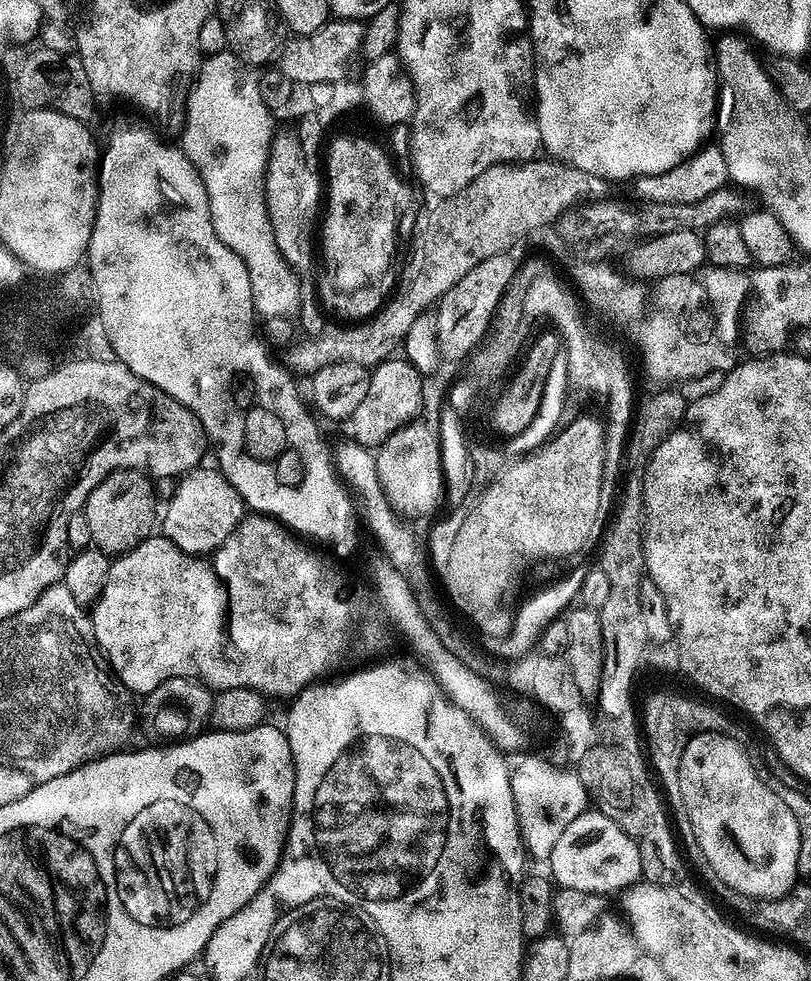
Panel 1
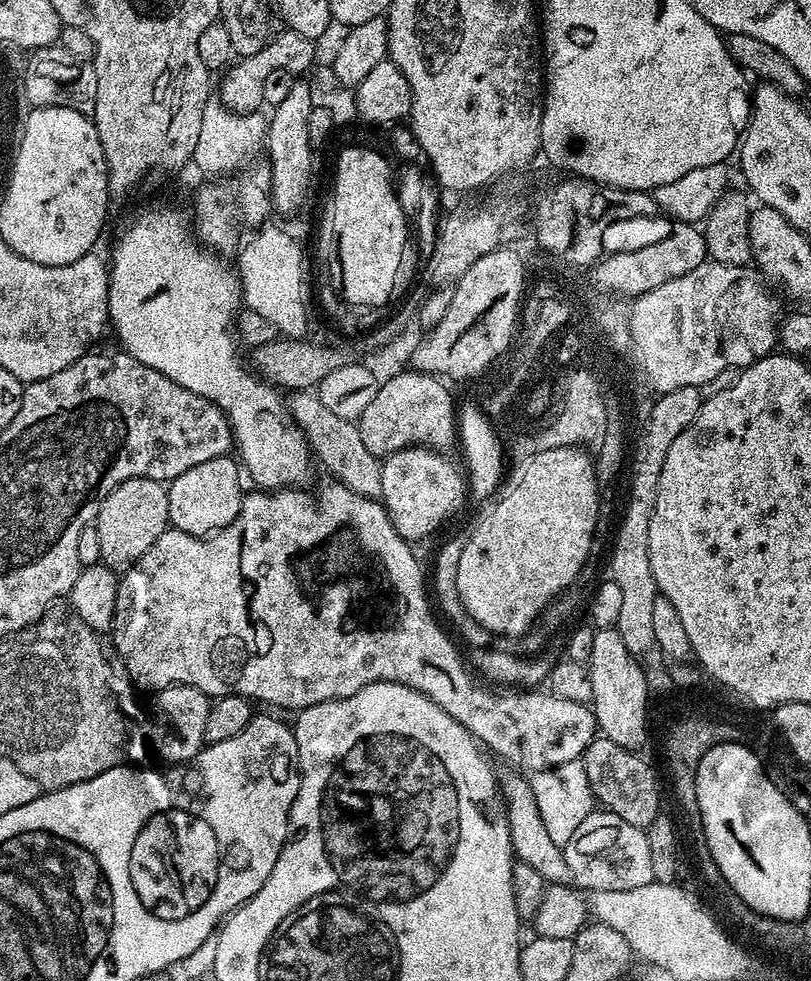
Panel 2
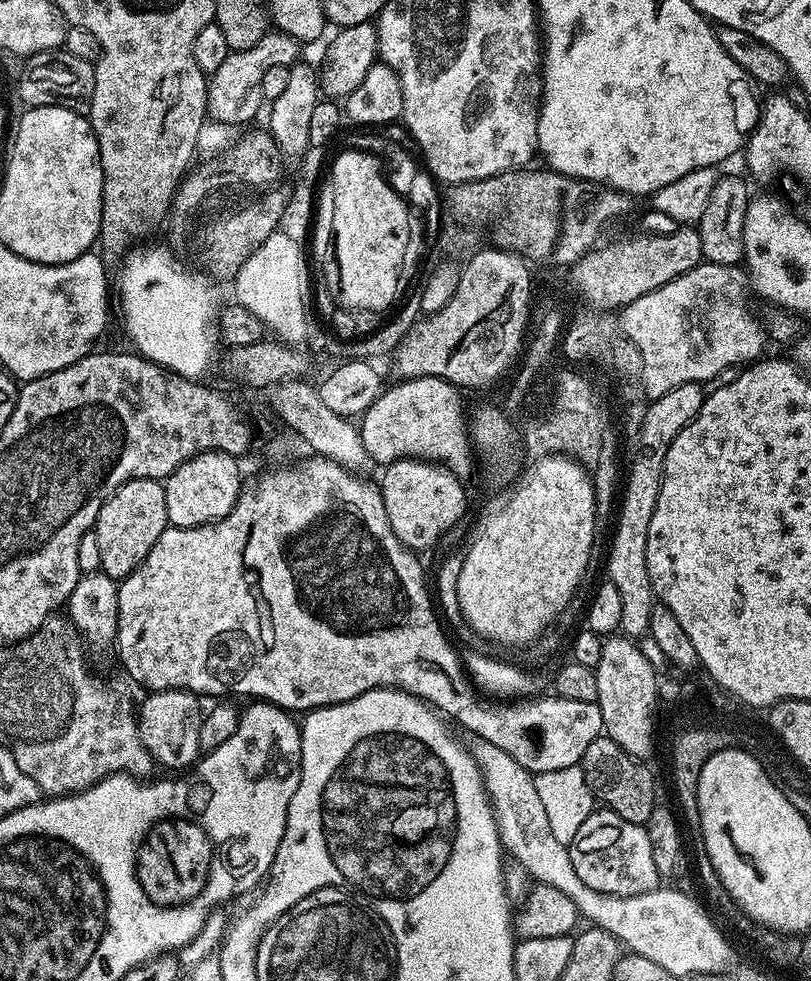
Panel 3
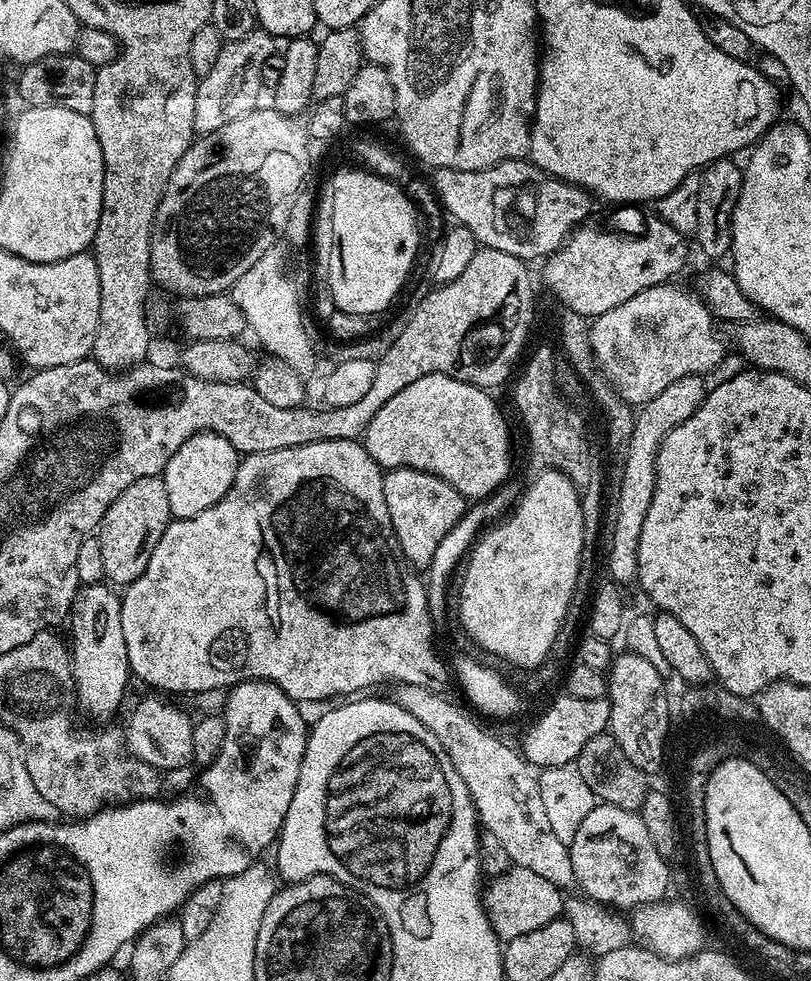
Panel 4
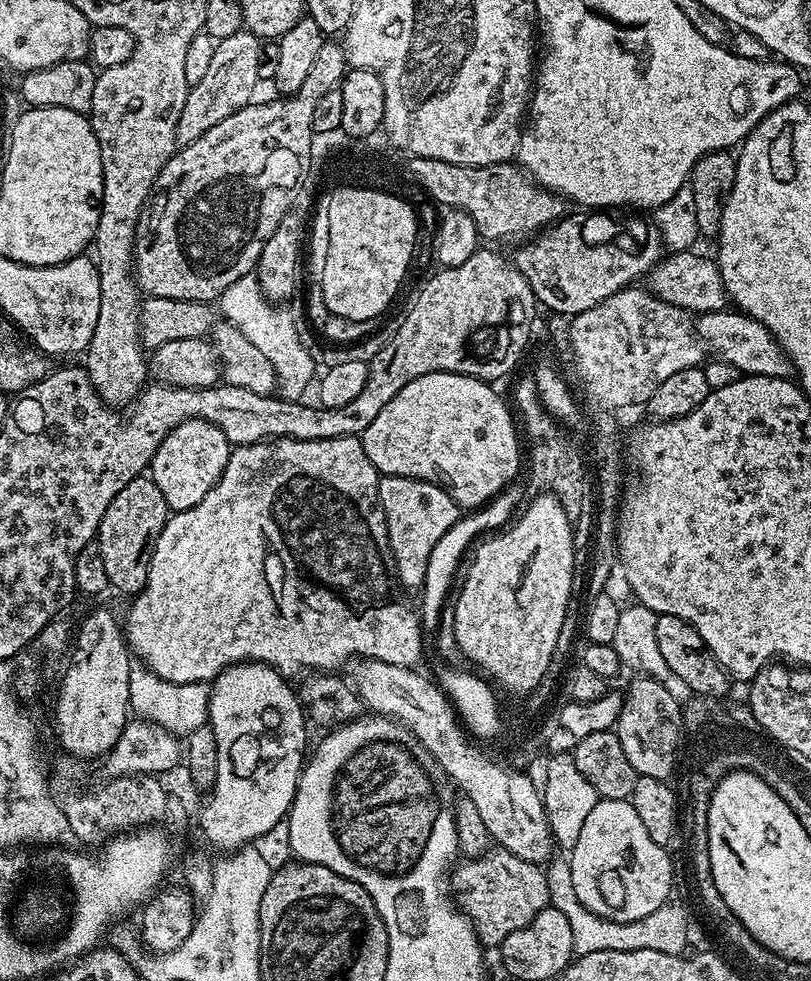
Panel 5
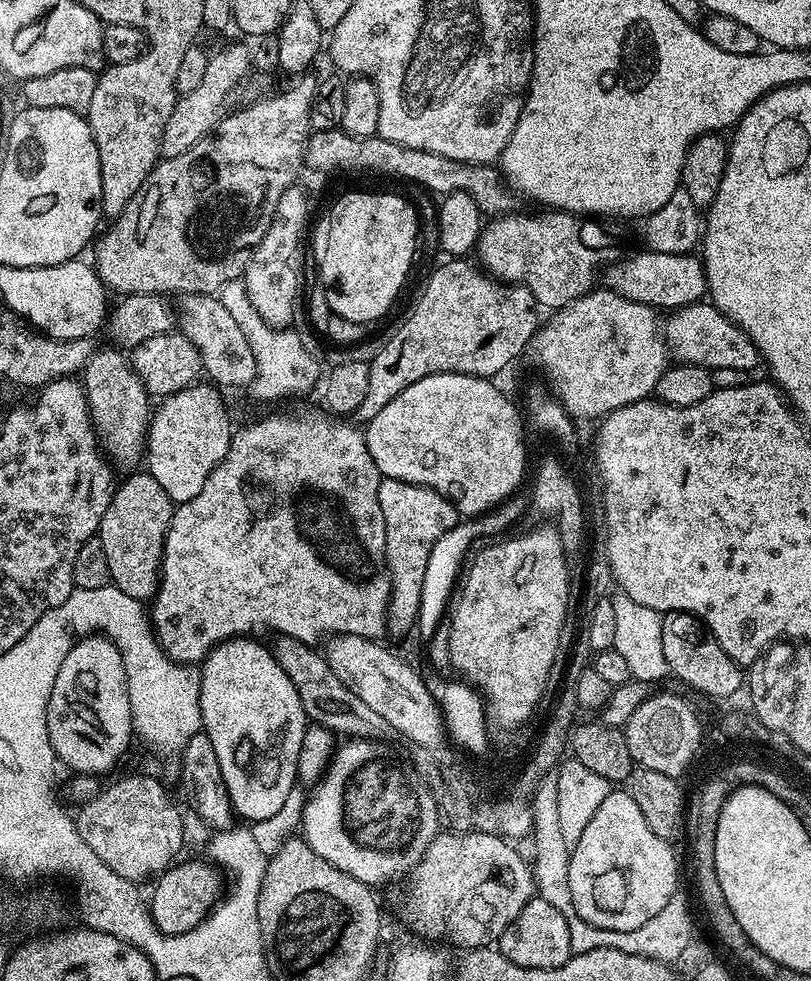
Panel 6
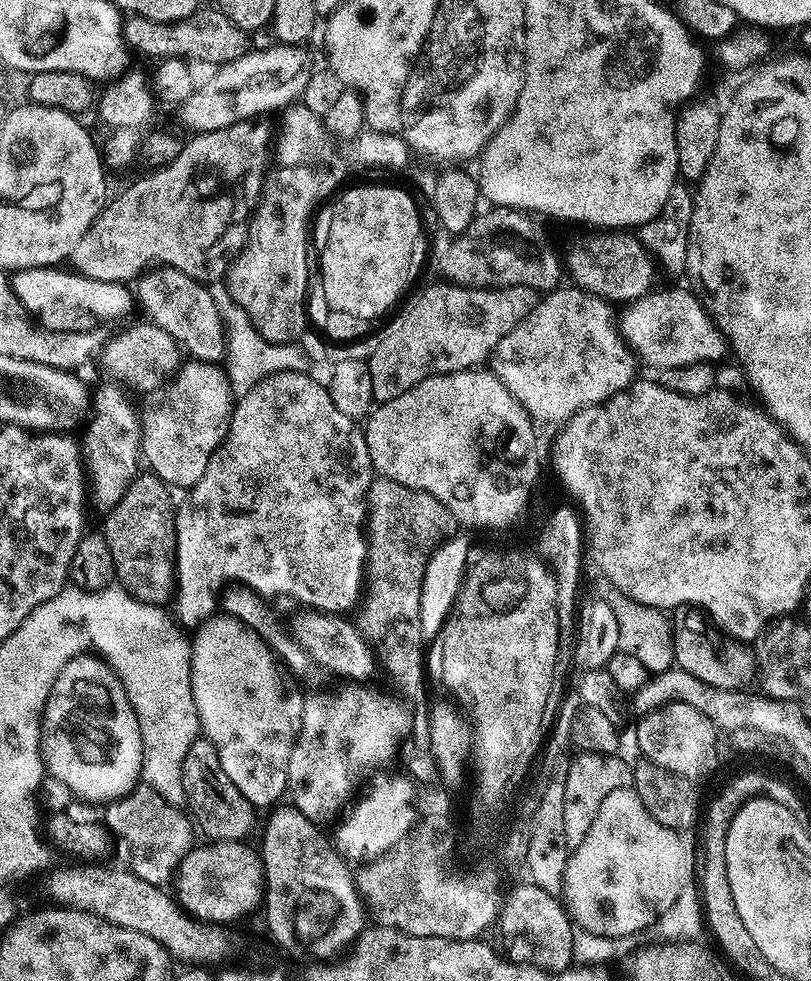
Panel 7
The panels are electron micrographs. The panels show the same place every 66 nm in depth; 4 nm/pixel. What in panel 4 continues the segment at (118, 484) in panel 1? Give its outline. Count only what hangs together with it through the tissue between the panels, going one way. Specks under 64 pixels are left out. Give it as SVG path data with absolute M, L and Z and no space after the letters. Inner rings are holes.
M160 476L138 478L138 482L126 486L126 490L122 490L122 494L118 494L114 502L110 502L98 529L105 577L116 586L133 584L146 570L146 562L150 562L150 554L154 554L154 546L158 546L158 538L162 538L166 526L172 523L173 519L170 498L166 498L166 486Z

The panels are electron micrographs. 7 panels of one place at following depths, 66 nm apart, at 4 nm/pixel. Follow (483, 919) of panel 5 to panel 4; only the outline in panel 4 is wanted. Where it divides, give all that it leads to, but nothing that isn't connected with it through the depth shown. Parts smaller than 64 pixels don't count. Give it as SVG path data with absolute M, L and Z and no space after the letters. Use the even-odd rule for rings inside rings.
M514 866L503 875L493 877L488 883L483 889L482 899L488 920L501 943L508 943L522 934L546 926L547 922L559 919L563 913L563 891L546 878L539 877L534 870Z

